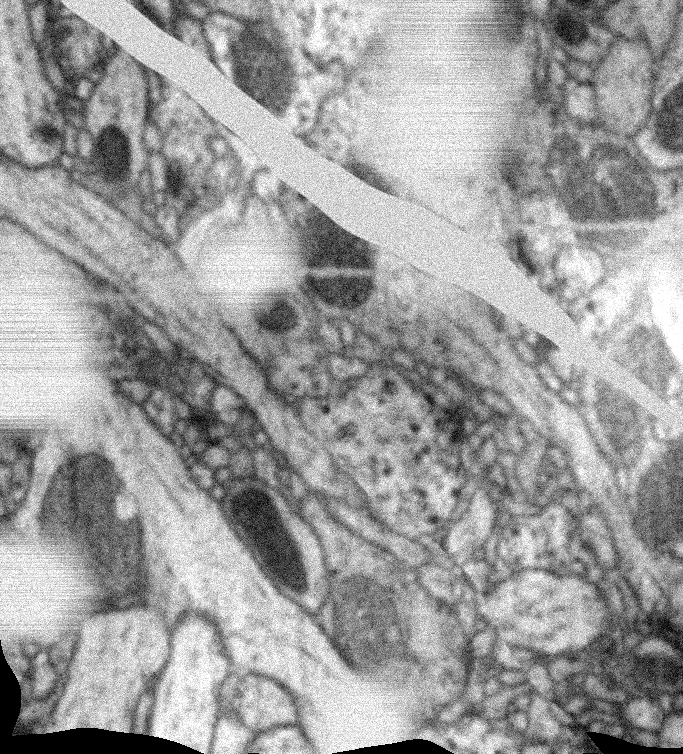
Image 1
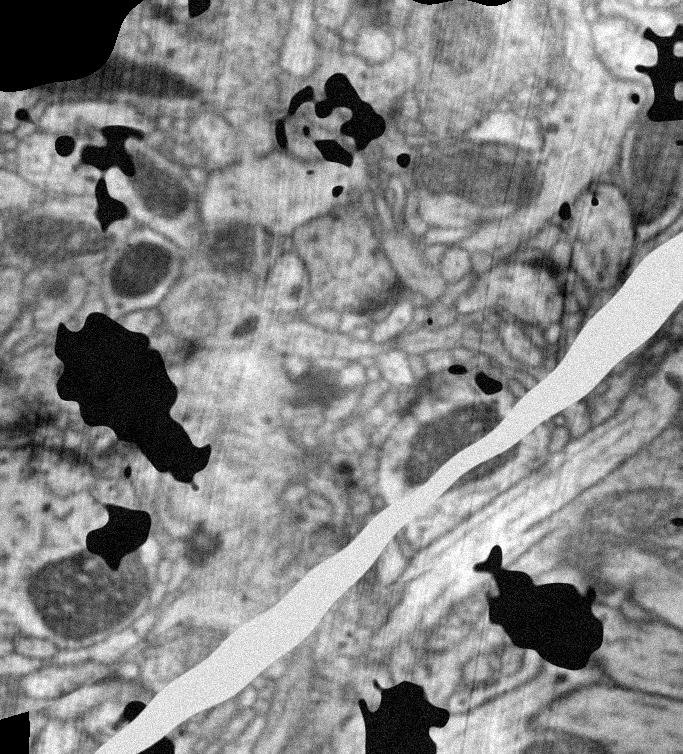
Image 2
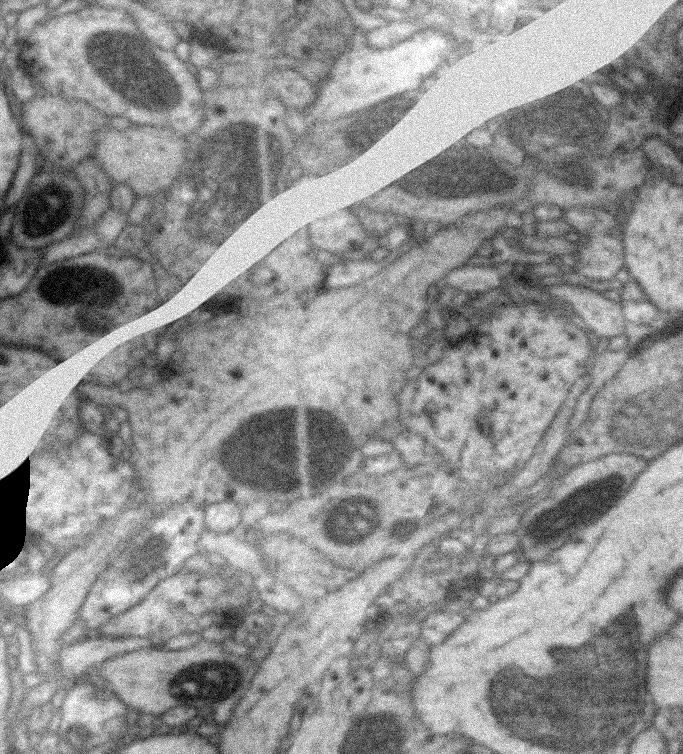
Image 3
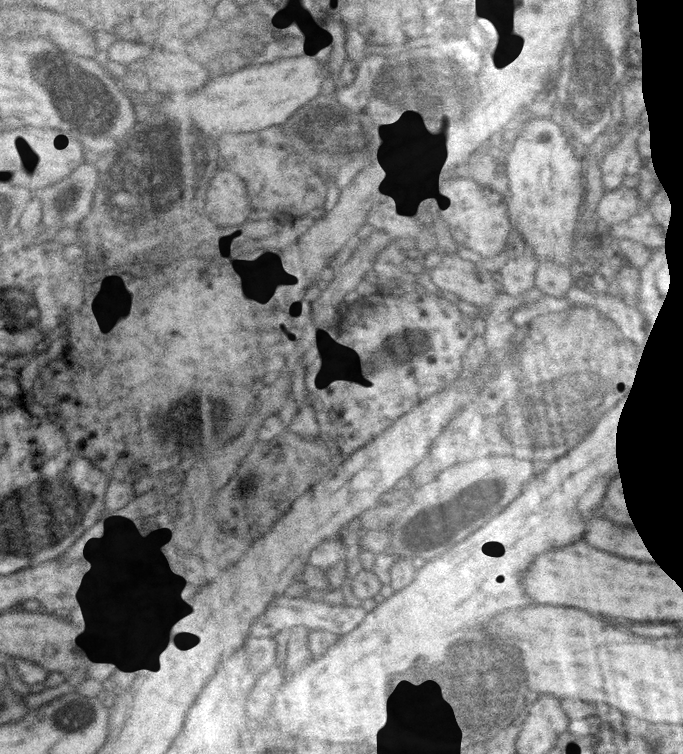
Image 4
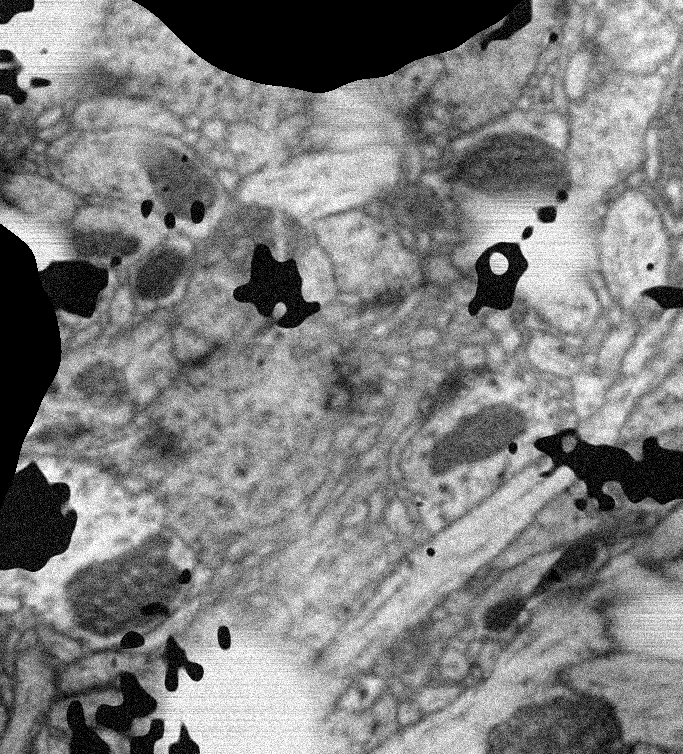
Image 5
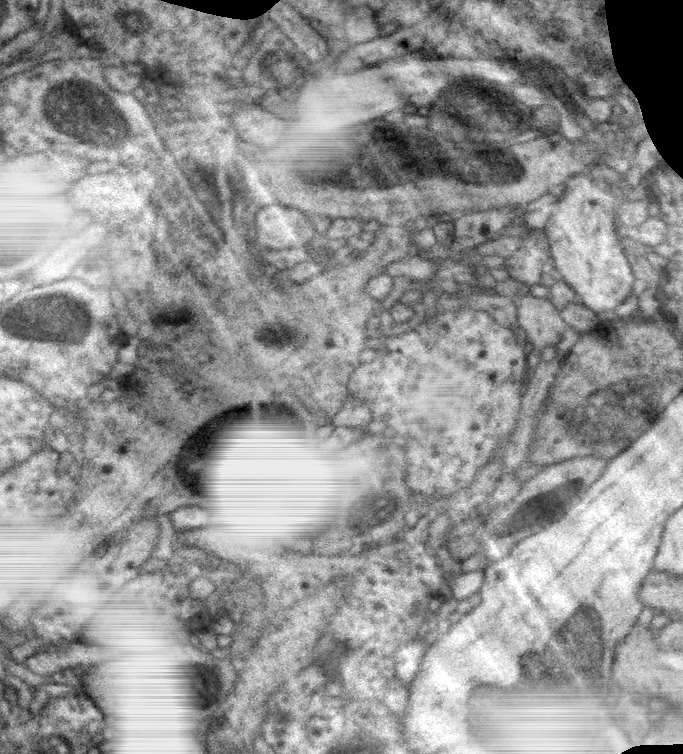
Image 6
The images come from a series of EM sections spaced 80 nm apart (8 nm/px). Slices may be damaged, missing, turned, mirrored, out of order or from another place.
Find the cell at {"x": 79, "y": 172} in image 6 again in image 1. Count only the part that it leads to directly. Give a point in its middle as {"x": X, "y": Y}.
{"x": 648, "y": 11}

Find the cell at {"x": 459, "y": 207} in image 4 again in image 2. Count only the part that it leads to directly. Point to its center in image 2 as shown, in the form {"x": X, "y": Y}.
{"x": 521, "y": 288}

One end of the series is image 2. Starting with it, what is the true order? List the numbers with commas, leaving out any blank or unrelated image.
2, 5, 4, 1, 3, 6

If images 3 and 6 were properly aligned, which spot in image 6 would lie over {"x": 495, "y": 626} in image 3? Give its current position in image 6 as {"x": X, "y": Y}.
{"x": 459, "y": 642}

